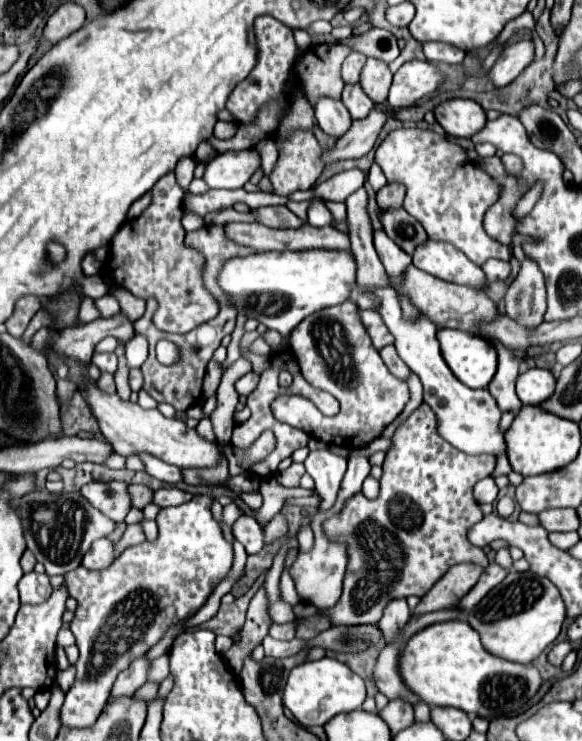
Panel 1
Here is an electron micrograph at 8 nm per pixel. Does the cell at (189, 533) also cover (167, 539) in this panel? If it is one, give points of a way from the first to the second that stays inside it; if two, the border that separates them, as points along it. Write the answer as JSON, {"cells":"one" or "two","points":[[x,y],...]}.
{"cells":"one","points":[[178,537]]}

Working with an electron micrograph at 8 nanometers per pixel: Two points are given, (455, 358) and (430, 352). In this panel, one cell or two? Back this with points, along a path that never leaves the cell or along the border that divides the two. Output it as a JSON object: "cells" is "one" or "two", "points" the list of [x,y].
{"cells":"two","points":[[439,329],[436,338],[438,339],[442,356],[452,374],[468,388],[487,389]]}

